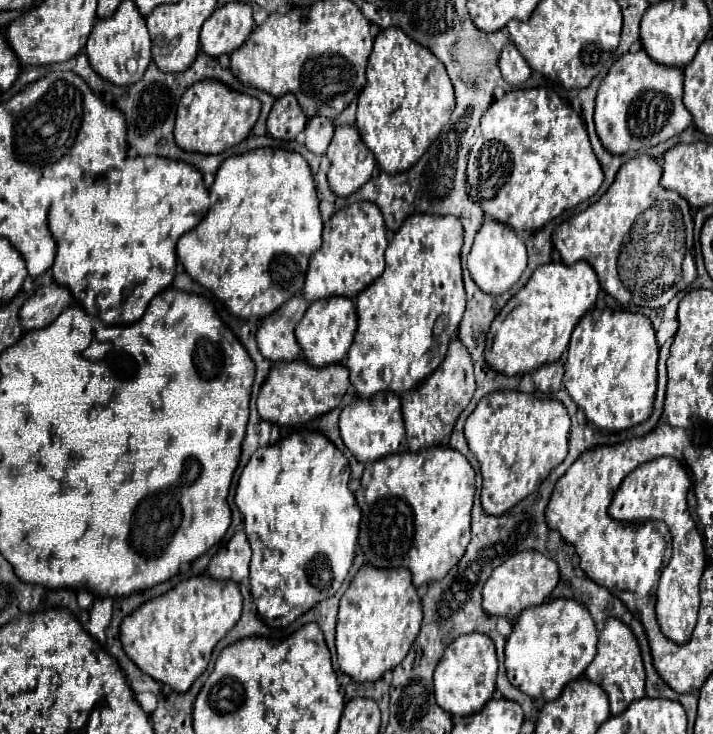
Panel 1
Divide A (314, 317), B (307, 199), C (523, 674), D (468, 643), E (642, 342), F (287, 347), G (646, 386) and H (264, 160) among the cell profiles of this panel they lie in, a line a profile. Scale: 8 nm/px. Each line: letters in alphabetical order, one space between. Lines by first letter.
A
B H
C
D
E G
F

